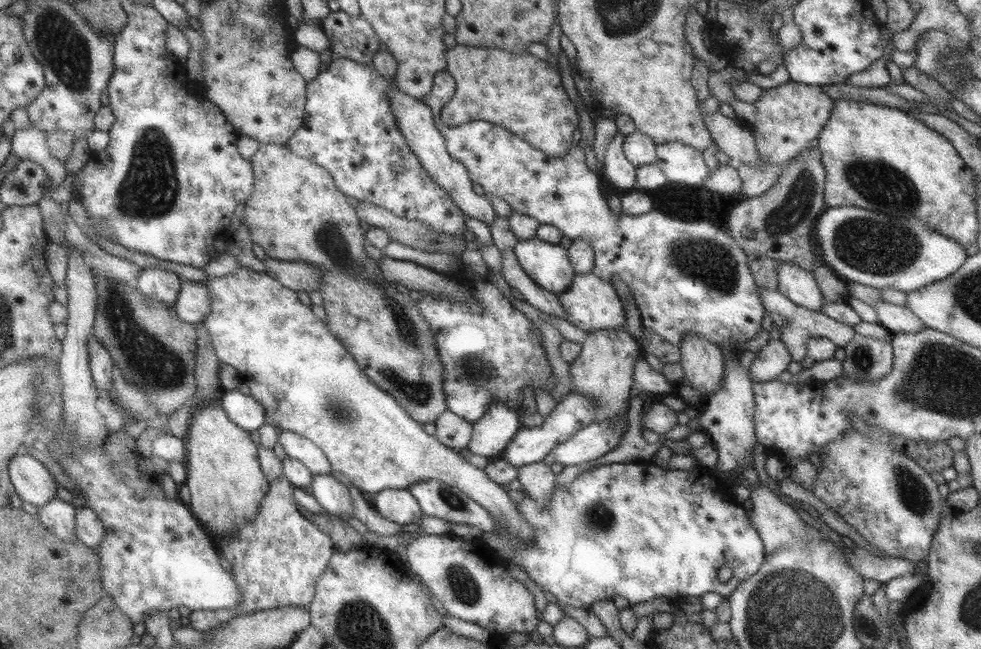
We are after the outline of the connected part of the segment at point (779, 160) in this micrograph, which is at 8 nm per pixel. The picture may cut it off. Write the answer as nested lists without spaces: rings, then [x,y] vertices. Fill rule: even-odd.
[[[789,80],[780,86],[763,89],[754,105],[757,110],[756,119],[752,117],[743,121],[743,124],[752,131],[760,156],[780,168],[804,151],[810,142],[818,139],[832,114],[834,101],[818,85]]]

